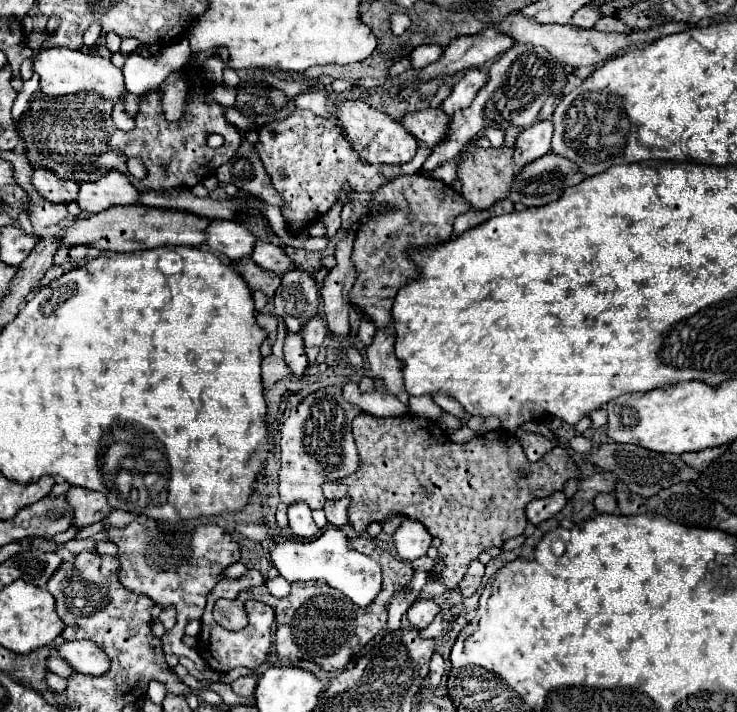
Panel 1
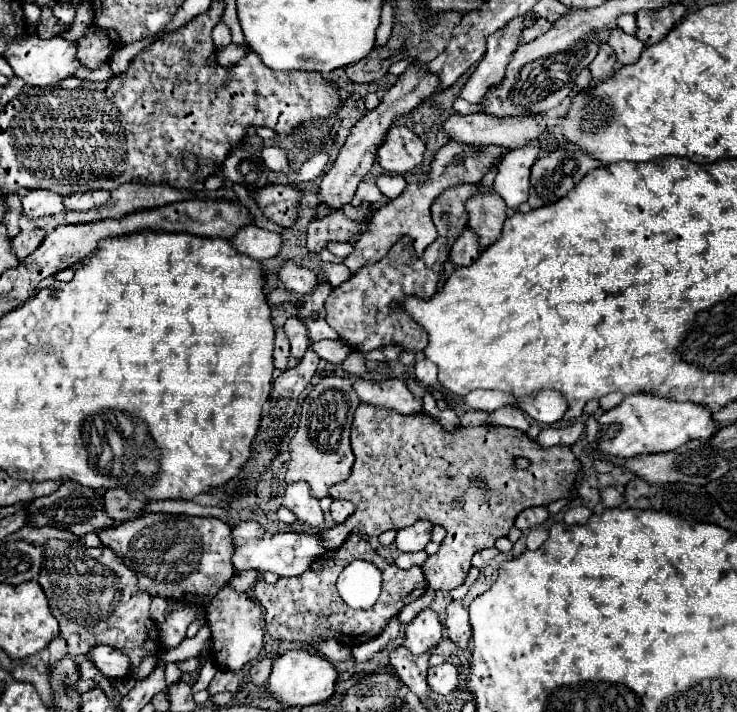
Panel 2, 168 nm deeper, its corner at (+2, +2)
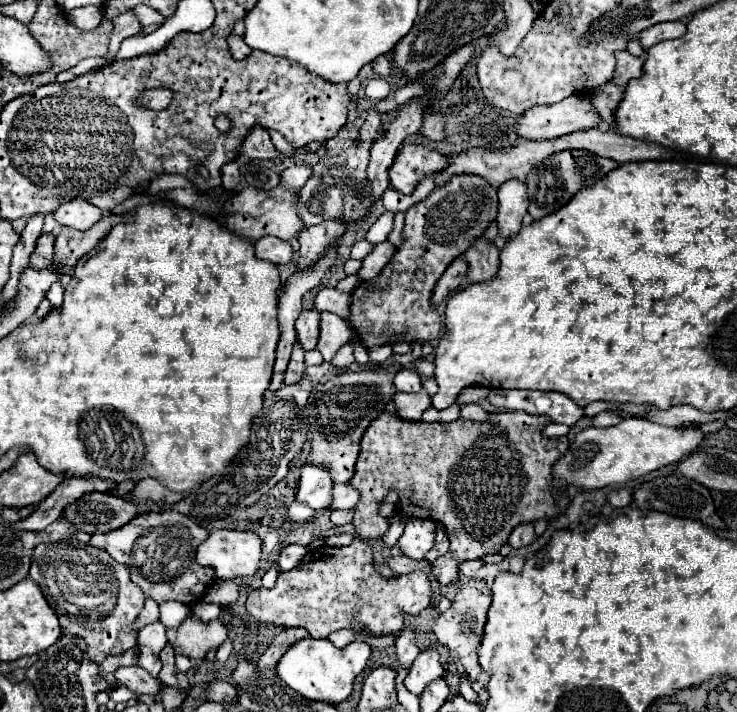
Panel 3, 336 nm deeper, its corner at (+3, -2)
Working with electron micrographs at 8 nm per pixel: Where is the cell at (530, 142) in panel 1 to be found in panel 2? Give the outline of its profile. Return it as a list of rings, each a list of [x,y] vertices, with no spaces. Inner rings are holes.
[[[531,140],[529,144],[515,150],[507,150],[505,156],[501,156],[493,188],[505,200],[507,206],[517,210],[519,204],[527,200],[529,170],[539,158],[541,148],[545,148],[543,140]]]

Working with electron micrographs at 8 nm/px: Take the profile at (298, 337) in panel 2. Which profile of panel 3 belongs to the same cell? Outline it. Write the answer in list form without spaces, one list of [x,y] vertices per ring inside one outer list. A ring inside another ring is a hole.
[[[304,310],[296,320],[296,334],[298,342],[304,350],[314,350],[320,336],[320,312],[318,310]]]

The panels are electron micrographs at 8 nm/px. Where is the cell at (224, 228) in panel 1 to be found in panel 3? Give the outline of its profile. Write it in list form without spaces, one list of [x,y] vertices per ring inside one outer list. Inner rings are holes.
[[[264,236],[256,242],[256,258],[270,260],[274,264],[288,264],[292,260],[292,248],[286,240],[276,236]]]

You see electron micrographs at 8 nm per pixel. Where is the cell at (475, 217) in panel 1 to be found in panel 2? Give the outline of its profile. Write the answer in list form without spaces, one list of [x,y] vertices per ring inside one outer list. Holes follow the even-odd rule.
[[[467,226],[451,246],[451,260],[455,266],[469,266],[479,258],[479,236]]]

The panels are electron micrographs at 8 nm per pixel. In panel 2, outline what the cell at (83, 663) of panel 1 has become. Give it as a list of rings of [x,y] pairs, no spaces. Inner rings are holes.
[[[93,646],[87,658],[99,668],[99,672],[107,678],[123,678],[129,672],[129,658],[115,648],[109,646]]]

